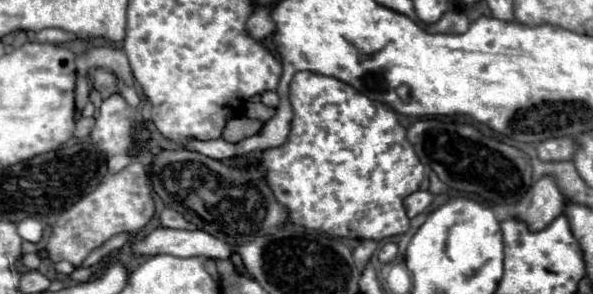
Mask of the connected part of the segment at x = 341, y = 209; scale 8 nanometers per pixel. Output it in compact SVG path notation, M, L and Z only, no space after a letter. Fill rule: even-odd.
M302 71L290 83L290 103L294 109L288 143L264 151L262 165L268 169L268 185L276 199L288 209L288 223L348 239L388 239L402 235L410 227L402 201L418 191L424 179L424 165L406 139L406 125L386 105L370 101L354 87L326 75Z

